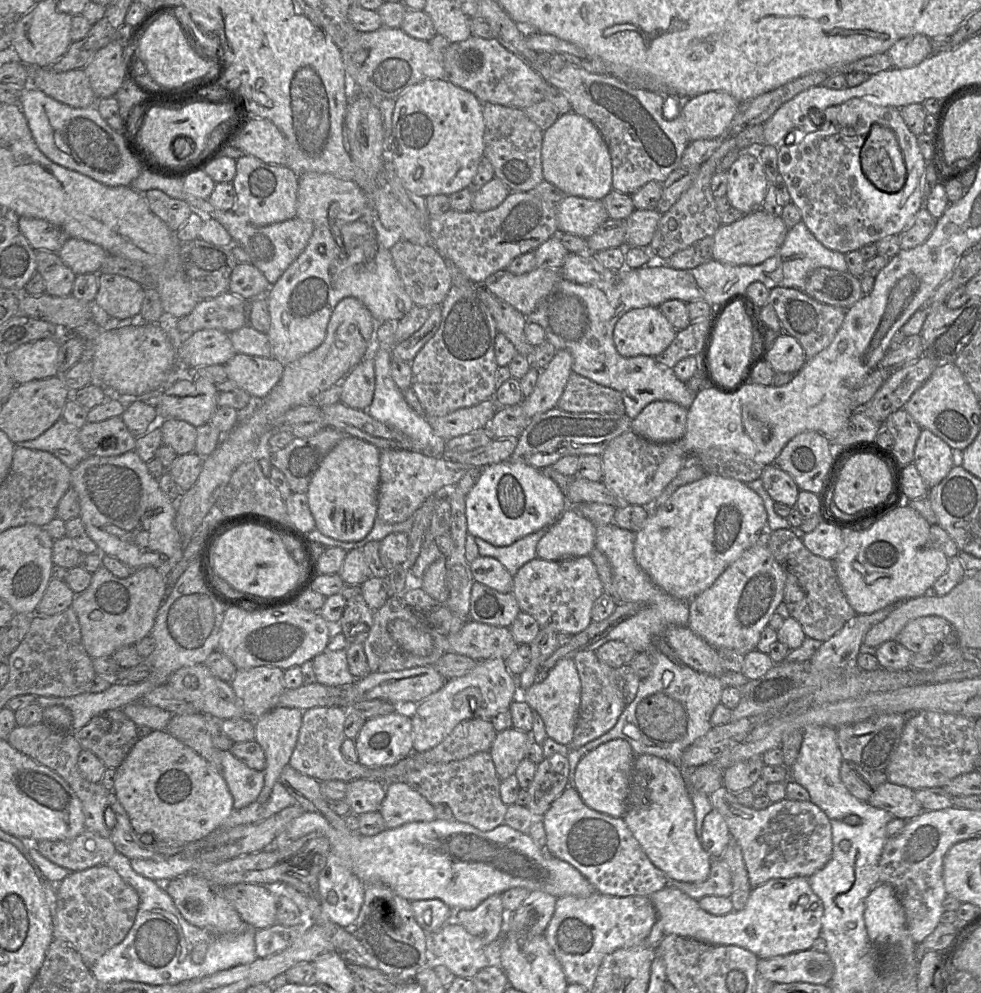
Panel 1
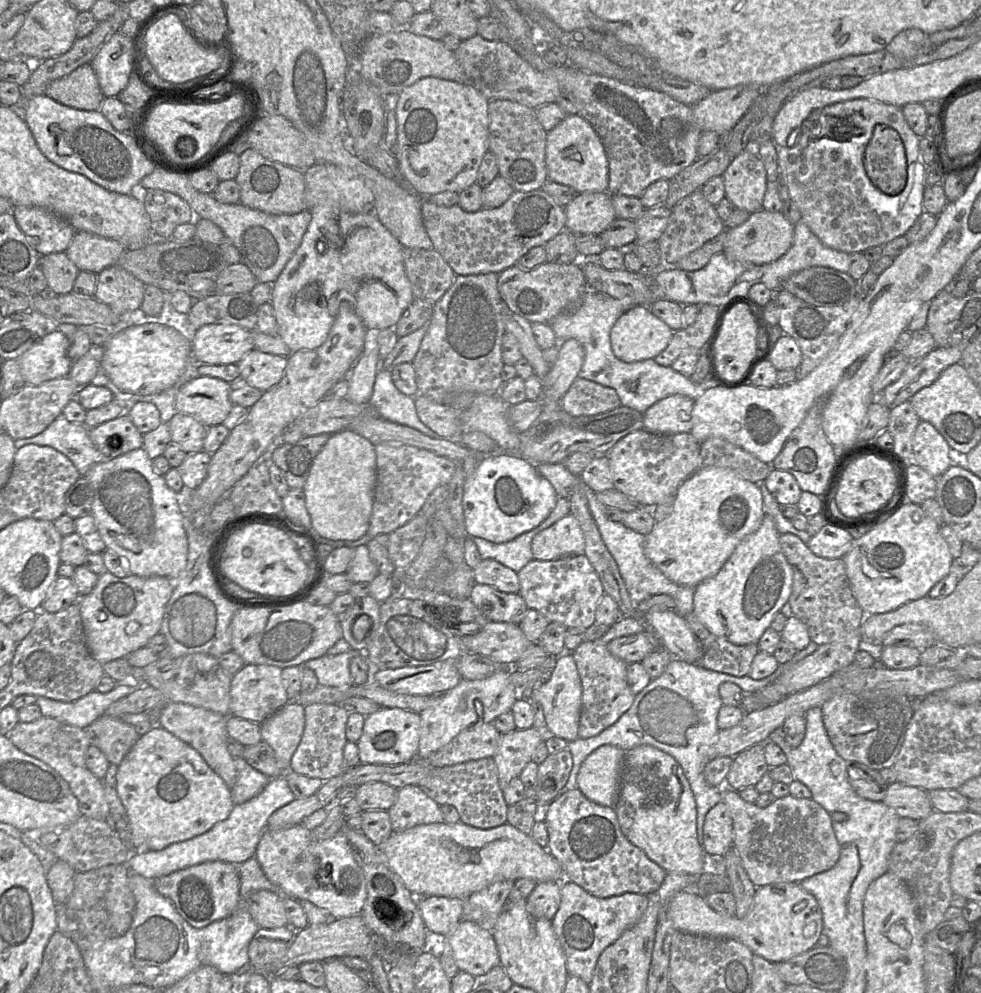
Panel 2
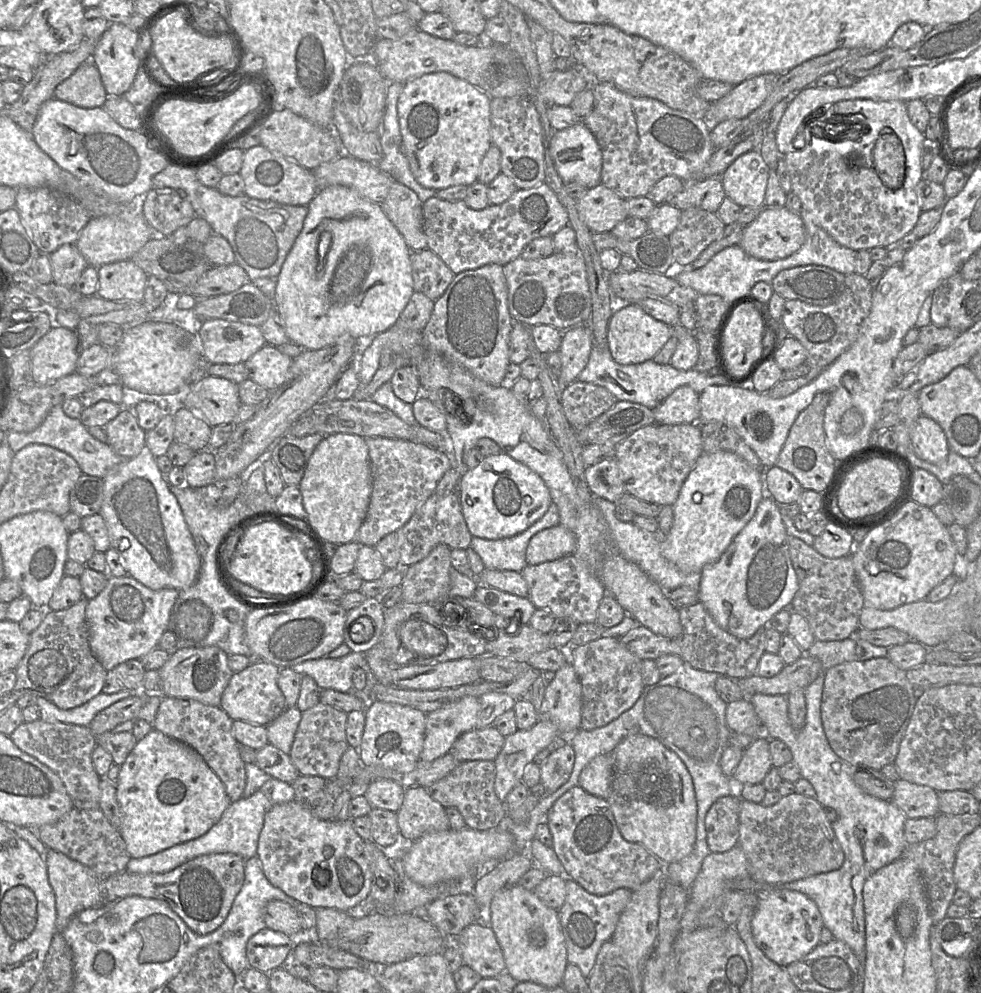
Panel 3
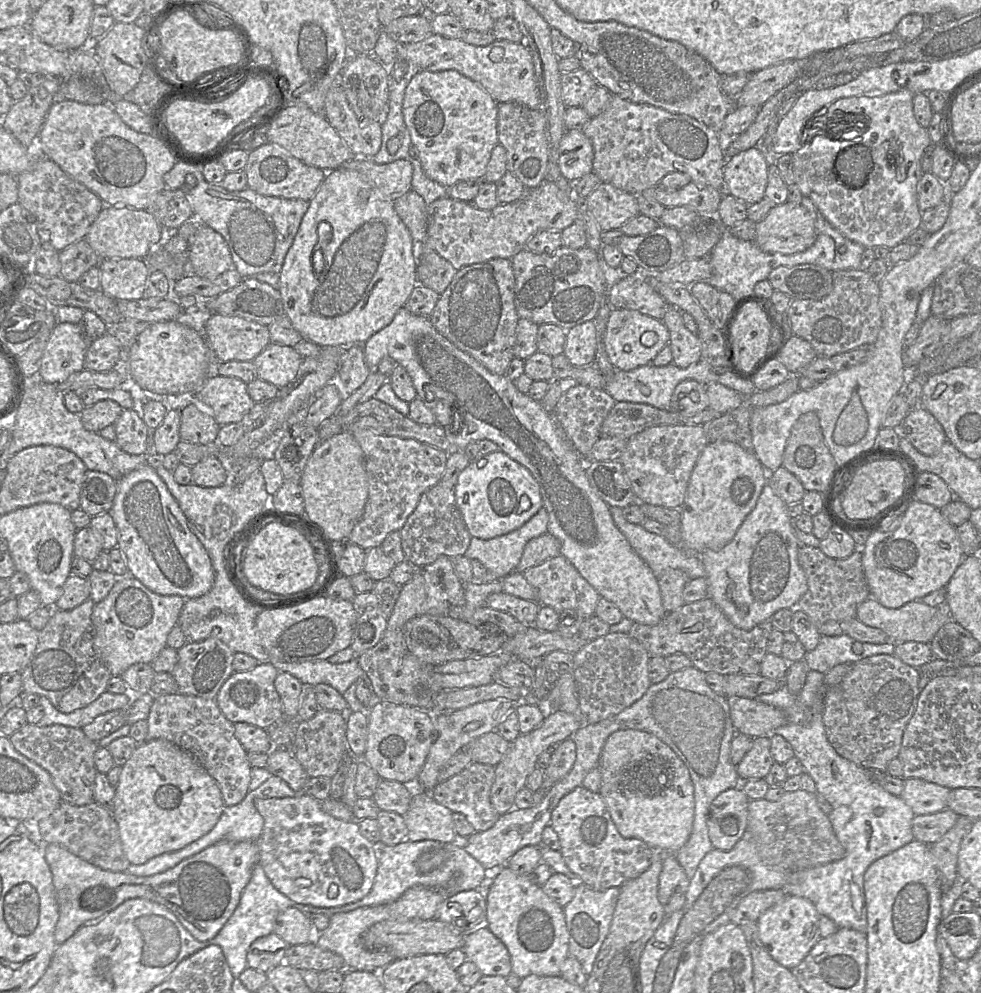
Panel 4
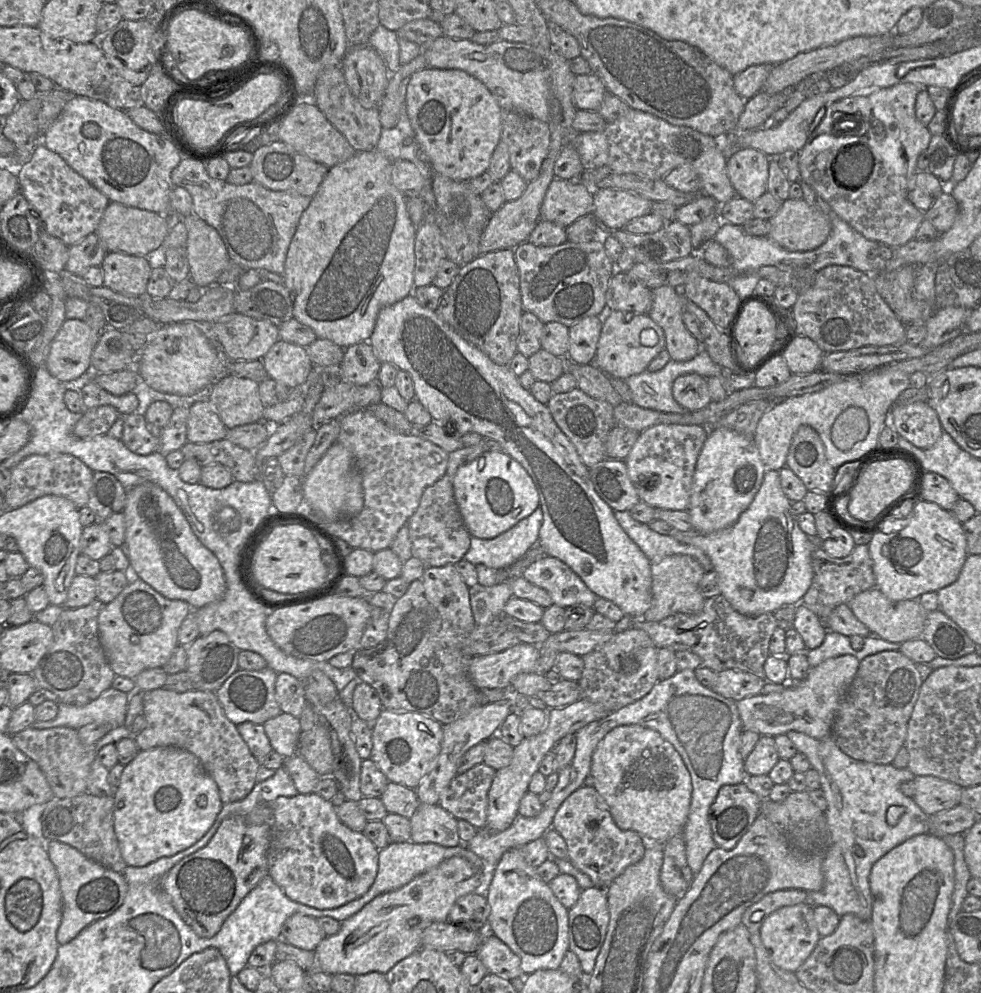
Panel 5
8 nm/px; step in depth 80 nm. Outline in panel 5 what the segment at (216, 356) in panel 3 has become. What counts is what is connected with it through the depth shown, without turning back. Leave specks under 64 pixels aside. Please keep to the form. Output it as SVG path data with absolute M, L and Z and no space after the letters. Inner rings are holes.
M236 312L213 325L216 340L229 361L262 360L279 340L277 325Z

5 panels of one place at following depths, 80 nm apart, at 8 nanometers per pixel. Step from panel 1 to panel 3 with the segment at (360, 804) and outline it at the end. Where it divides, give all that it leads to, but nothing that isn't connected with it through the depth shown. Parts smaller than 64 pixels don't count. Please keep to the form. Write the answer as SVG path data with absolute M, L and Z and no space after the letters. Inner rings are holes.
M378 779L369 784L364 797L372 808L397 812L403 803L405 790L393 780Z

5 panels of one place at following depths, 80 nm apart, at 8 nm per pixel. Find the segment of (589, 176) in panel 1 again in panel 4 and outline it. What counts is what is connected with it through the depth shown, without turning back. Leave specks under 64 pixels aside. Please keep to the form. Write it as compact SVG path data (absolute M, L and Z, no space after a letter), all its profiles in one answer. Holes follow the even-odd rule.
M583 131L564 133L558 146L558 166L567 180L577 180L592 172L593 158L593 145Z

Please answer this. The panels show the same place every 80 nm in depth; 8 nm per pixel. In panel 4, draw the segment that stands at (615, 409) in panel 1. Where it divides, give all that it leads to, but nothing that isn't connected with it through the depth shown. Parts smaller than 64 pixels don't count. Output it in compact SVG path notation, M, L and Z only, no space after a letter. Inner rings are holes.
M577 384L558 400L553 412L555 421L564 430L578 454L584 459L601 437L601 426L616 401L604 389Z

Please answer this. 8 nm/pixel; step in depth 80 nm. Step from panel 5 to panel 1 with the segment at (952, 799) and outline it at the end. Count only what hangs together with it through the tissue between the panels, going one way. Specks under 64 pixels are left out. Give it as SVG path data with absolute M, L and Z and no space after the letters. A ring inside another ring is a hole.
M890 782L880 784L867 802L888 811L893 818L906 821L917 817L923 811L915 797L915 790Z

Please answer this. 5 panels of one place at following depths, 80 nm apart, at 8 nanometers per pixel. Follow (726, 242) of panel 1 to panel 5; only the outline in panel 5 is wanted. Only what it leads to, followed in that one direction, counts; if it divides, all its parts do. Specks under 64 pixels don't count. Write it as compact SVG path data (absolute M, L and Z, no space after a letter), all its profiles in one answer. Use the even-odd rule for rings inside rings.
M788 198L783 201L781 208L769 219L769 222L770 231L768 237L780 247L791 252L805 252L818 248L827 240L831 231L831 223L828 216L818 208L808 205L802 198L798 200Z

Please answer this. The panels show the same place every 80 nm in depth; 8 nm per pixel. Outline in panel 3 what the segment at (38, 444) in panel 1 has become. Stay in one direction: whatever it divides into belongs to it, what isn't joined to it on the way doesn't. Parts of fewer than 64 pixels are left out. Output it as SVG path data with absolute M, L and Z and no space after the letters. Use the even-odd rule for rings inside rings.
M55 405L43 423L31 432L7 431L6 440L14 453L29 444L45 444L59 449L75 459L83 474L104 478L106 474L121 462L130 458L117 454L107 443L94 438L80 419L70 418L62 405Z

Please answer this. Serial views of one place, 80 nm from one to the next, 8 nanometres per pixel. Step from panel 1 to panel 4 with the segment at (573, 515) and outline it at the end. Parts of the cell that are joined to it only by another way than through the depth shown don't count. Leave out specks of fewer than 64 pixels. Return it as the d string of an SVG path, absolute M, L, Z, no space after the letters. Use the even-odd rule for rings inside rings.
M546 532L526 544L521 560L514 572L523 573L525 570L559 555L561 555L560 541Z

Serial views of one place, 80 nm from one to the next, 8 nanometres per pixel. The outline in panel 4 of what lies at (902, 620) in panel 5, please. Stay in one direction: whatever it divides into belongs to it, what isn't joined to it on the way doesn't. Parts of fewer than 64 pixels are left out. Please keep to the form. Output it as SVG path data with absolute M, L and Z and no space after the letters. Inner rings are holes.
M870 596L858 605L857 619L868 626L883 630L895 643L916 641L930 644L939 629L952 618L946 604L931 607L922 601L911 601L893 609L882 606Z

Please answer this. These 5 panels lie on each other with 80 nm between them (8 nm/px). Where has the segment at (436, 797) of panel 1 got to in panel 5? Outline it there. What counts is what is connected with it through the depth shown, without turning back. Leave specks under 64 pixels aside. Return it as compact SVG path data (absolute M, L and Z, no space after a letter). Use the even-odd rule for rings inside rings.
M484 763L458 774L441 793L438 805L457 820L466 820L477 829L486 828L488 792L495 774Z

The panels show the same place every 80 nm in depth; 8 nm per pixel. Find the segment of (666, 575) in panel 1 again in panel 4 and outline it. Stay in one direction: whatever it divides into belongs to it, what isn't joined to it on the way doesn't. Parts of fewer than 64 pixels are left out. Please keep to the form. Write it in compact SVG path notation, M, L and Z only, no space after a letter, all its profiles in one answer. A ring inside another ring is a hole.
M728 441L708 443L692 471L685 500L680 508L682 547L689 552L699 553L706 549L718 551L726 546L733 539L746 516L755 508L767 483L768 471L753 451L747 451L740 445Z

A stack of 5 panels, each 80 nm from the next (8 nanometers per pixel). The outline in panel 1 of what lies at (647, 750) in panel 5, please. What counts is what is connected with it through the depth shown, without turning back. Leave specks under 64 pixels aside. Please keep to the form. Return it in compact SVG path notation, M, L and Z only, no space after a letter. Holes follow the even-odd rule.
M654 755L636 756L623 819L648 858L668 879L689 883L701 883L707 879L713 858L704 850L695 833L694 805L680 767Z

